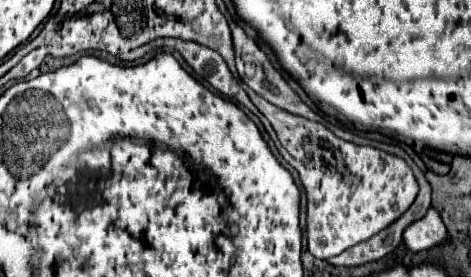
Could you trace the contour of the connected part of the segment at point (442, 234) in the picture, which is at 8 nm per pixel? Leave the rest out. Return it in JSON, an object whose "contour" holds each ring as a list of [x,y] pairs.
{"contour":[[[433,207],[427,211],[423,219],[411,223],[411,227],[407,227],[405,231],[405,245],[413,253],[429,251],[431,247],[447,243],[447,241],[449,241],[447,227],[443,225],[441,215]]]}

